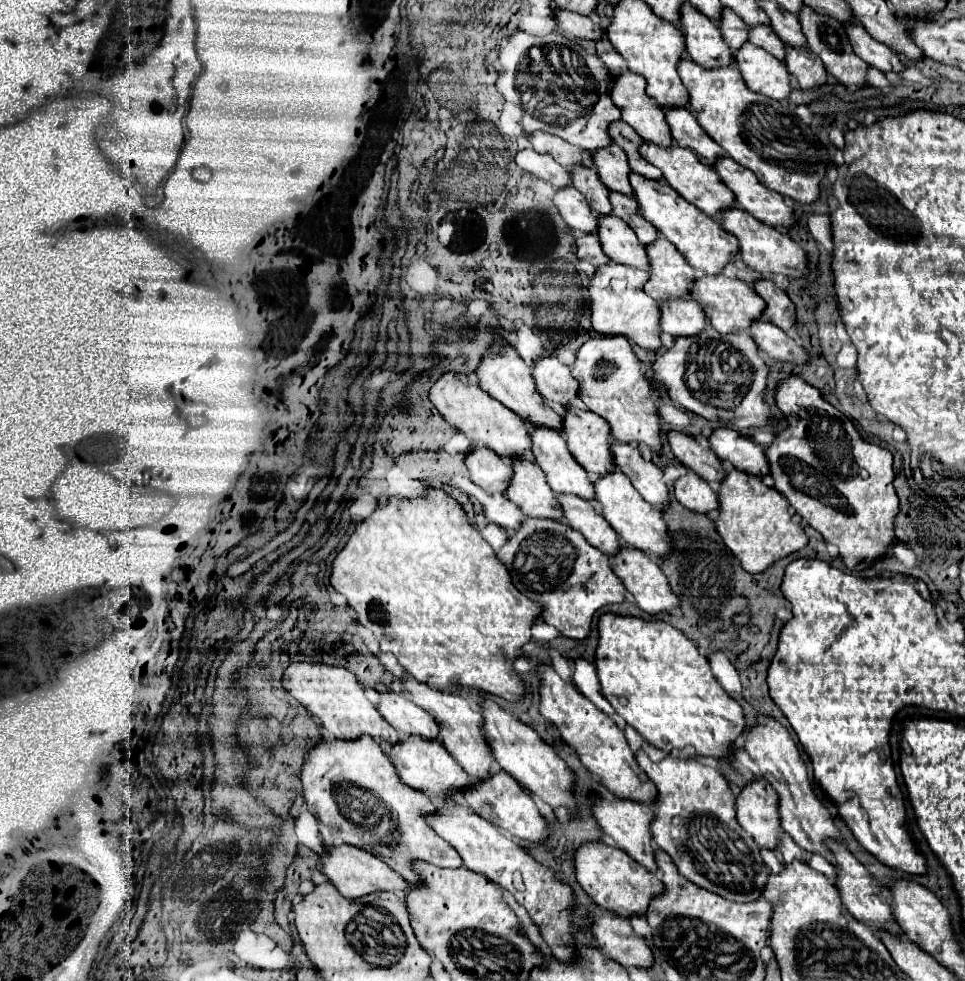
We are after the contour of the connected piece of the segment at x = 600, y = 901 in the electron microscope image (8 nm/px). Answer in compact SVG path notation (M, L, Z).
M588 841L580 845L574 851L574 867L576 867L576 881L594 899L594 903L622 917L644 915L650 899L664 889L656 873L638 865L622 849L610 847L600 841Z

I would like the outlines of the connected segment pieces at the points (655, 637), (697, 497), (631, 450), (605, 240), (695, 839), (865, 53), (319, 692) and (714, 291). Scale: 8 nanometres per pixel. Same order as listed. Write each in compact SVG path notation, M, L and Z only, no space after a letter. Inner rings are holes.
M604 613L598 619L598 647L594 665L602 695L610 701L614 711L620 711L622 715L626 711L626 723L634 727L650 745L666 753L672 753L672 749L694 747L702 757L720 759L728 755L730 745L744 731L742 707L718 685L710 671L708 659L698 651L694 641L666 621Z
M692 471L674 481L674 495L678 503L696 513L708 513L712 509L718 509L714 489Z
M612 441L610 451L614 467L630 479L636 491L640 491L650 505L662 507L668 503L668 487L662 481L662 469L652 461L644 461L636 445Z
M598 217L598 237L610 261L632 265L636 269L648 269L644 245L620 217Z
M642 749L634 753L634 759L658 789L652 801L656 813L650 825L652 839L672 857L678 873L728 901L748 903L758 899L770 869L762 861L752 835L736 821L734 795L728 781L714 767L696 759L666 755L654 763Z
M846 21L842 25L848 33L848 39L852 41L854 53L860 59L864 59L868 65L880 69L882 73L890 73L890 71L900 73L900 71L904 71L904 65L898 61L894 51L888 45L876 41L872 35L868 35L868 31L862 25L858 25L854 21Z
M290 663L282 675L282 687L302 703L312 717L316 717L324 725L326 737L336 739L354 739L360 735L372 735L374 739L382 739L386 745L398 741L398 733L384 721L384 717L376 711L376 707L366 699L362 685L358 679L344 667L334 667L326 663Z
M718 273L716 277L694 279L692 289L690 289L690 297L694 301L698 301L700 307L704 309L704 313L708 317L708 325L714 327L722 335L734 333L734 331L740 331L740 329L748 329L750 323L754 319L758 319L764 311L764 301L760 301L760 297L756 295L756 291L752 287L748 287L740 279L726 277L724 273Z

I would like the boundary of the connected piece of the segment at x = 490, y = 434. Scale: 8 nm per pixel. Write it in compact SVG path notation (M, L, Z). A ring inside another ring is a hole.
M454 371L444 373L432 385L432 389L428 393L428 399L432 401L432 405L438 409L438 413L444 415L444 419L452 427L456 427L458 431L462 431L476 445L490 447L500 457L524 455L524 451L528 451L530 445L532 445L530 437L528 437L528 427L524 425L524 421L522 421L520 415L516 415L512 409L504 407L500 401L496 401L488 393L484 393L476 383L472 383L466 377L460 377Z

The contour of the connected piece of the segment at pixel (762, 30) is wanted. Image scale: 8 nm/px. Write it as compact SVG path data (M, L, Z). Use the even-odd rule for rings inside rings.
M754 25L754 27L750 27L748 29L748 41L762 47L770 55L774 55L776 59L784 61L784 43L776 37L776 33L772 31L770 25Z

